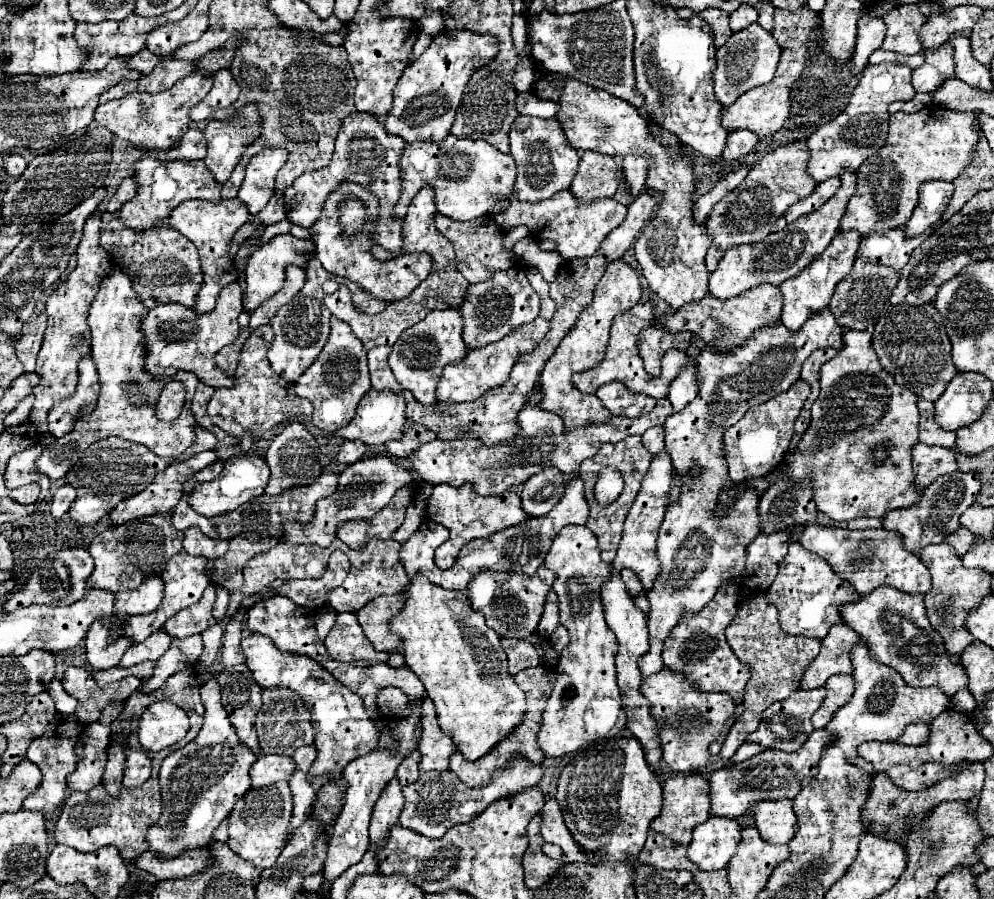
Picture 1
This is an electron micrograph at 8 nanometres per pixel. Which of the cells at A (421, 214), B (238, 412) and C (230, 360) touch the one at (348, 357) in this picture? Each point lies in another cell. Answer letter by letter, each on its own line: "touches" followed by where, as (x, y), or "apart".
A: touches (358, 338)
B: touches (304, 397)
C: apart

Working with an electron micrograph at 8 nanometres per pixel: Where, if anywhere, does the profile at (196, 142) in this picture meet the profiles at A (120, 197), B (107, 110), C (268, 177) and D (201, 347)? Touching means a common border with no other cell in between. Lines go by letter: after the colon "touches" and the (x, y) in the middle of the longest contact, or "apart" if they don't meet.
A: apart
B: touches (177, 142)
C: apart
D: apart

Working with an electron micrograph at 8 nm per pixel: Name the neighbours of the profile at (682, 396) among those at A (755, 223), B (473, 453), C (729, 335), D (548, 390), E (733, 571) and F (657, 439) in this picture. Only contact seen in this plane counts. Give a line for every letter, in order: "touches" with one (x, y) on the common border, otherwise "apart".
A: apart
B: touches (671, 404)
C: apart
D: apart
E: touches (696, 387)
F: apart

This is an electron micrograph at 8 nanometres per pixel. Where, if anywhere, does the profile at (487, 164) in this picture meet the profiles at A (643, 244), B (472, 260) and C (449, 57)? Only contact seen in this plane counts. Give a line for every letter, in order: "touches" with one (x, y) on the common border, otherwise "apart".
A: apart
B: touches (461, 220)
C: touches (429, 141)

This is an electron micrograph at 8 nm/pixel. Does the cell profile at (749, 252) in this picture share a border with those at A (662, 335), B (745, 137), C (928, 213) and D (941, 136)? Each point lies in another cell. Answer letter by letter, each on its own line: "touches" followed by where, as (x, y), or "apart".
A: apart
B: apart
C: apart
D: touches (848, 201)

